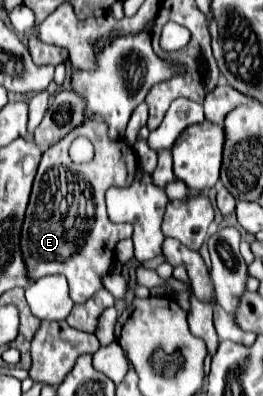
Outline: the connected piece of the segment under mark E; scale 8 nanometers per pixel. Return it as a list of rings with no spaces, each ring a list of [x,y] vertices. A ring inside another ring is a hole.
[[[85,120],[85,124],[79,124],[73,128],[65,138],[61,138],[57,144],[49,146],[43,152],[37,176],[33,180],[31,198],[25,210],[25,220],[21,228],[21,256],[27,268],[27,276],[31,282],[47,276],[47,274],[63,274],[69,282],[69,296],[75,304],[87,302],[93,292],[101,286],[101,276],[107,274],[109,264],[115,258],[115,246],[123,238],[131,238],[133,226],[131,224],[113,224],[105,212],[105,192],[111,186],[129,186],[133,180],[137,168],[137,160],[131,148],[125,146],[123,140],[117,140],[117,144],[109,144],[109,138],[105,136],[105,122],[103,120]],[[75,136],[87,136],[95,146],[95,158],[89,164],[73,164],[67,148]]]

